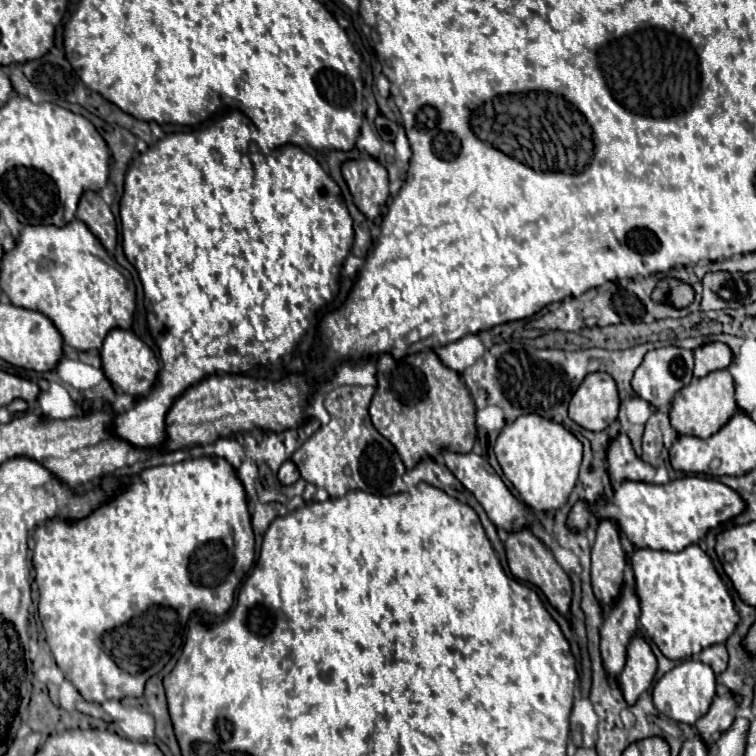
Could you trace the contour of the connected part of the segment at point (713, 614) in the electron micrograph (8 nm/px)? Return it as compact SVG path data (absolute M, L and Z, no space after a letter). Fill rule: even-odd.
M690 544L680 552L638 548L632 554L630 564L642 608L640 624L666 658L692 658L712 644L726 642L734 632L740 616L736 616L732 596L712 560L698 544Z

